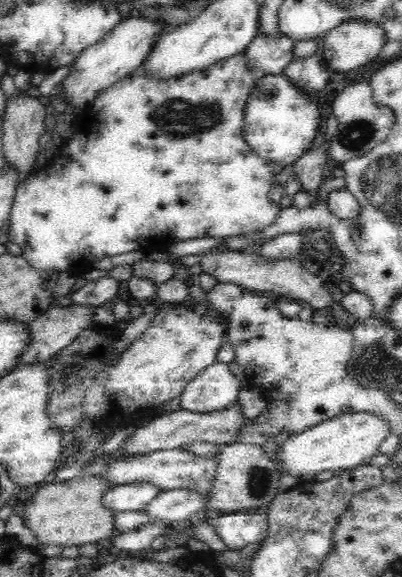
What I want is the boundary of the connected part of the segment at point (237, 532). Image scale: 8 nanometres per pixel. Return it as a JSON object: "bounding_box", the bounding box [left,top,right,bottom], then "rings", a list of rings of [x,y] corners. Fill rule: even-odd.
{"bounding_box":[211,511,268,550],"rings":[[[257,511],[223,513],[212,519],[211,525],[229,549],[241,550],[252,542],[263,542],[268,533],[268,518]]]}

